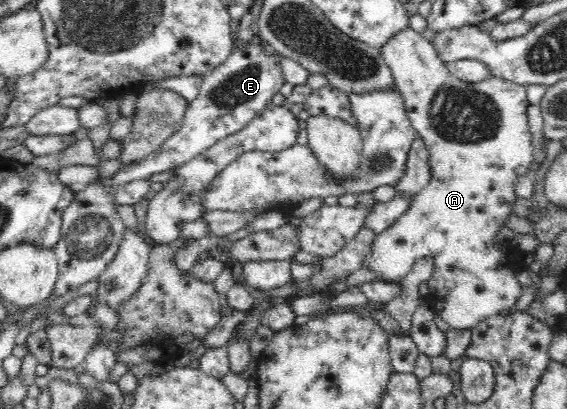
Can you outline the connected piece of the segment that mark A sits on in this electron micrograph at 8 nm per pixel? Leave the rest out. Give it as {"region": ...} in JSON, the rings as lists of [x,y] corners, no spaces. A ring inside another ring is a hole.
{"region":[[[410,26],[405,30],[400,30],[395,33],[391,38],[387,39],[387,42],[382,46],[380,52],[385,59],[385,62],[390,66],[392,75],[394,78],[395,88],[397,88],[403,95],[405,109],[407,109],[407,116],[413,125],[413,128],[417,131],[418,137],[420,137],[427,146],[430,155],[430,166],[431,166],[431,179],[429,185],[417,194],[412,200],[411,207],[407,210],[406,214],[403,214],[395,224],[389,226],[389,228],[380,232],[374,240],[371,250],[368,255],[364,258],[362,266],[372,270],[375,275],[379,275],[383,281],[389,281],[389,283],[402,283],[405,276],[410,272],[415,261],[426,256],[432,256],[435,268],[433,276],[431,276],[429,284],[429,290],[431,294],[435,294],[437,300],[435,304],[431,302],[431,308],[438,314],[450,328],[456,329],[472,329],[477,326],[483,319],[489,318],[494,314],[499,314],[502,310],[510,309],[519,296],[523,292],[523,287],[517,281],[515,266],[509,268],[506,266],[509,256],[507,251],[503,252],[498,248],[498,243],[493,240],[496,234],[503,227],[507,226],[507,220],[511,216],[515,216],[513,213],[513,206],[515,204],[515,184],[521,176],[527,175],[530,170],[529,167],[535,161],[533,157],[533,136],[530,131],[530,124],[528,123],[527,110],[529,108],[529,100],[527,99],[527,91],[524,85],[519,83],[508,81],[496,76],[491,75],[485,80],[476,83],[468,83],[454,76],[451,76],[449,69],[446,67],[446,63],[443,62],[435,50],[433,43],[428,39],[425,39],[421,33],[415,32]]]}

